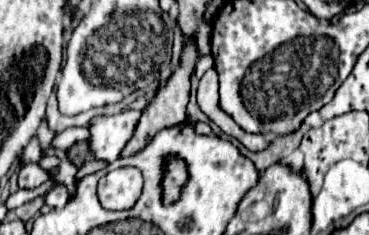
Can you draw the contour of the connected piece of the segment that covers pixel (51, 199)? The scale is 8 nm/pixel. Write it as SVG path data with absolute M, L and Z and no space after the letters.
M57 184L57 186L45 196L45 204L53 206L53 208L63 208L63 206L67 204L67 200L69 200L69 192L67 192L67 188L65 188L63 184Z

